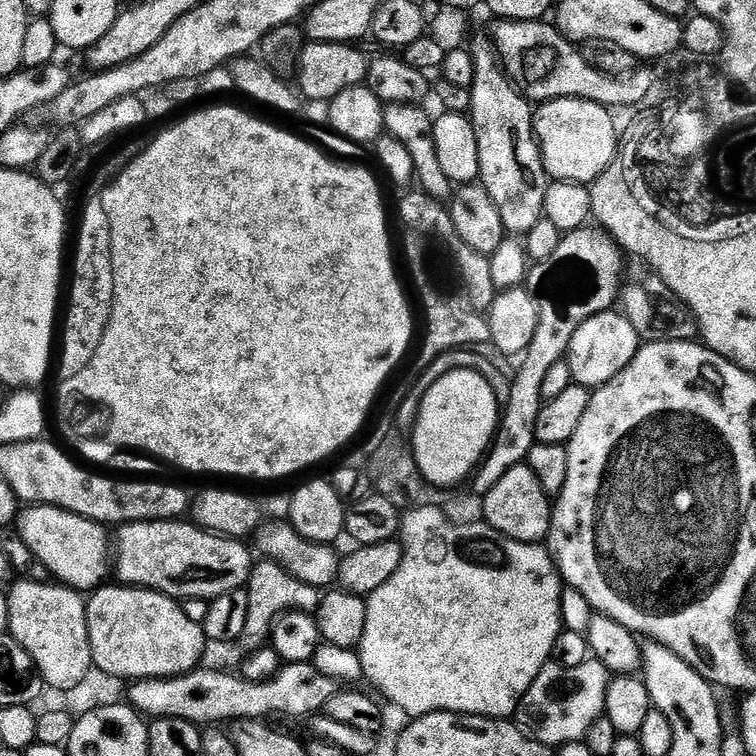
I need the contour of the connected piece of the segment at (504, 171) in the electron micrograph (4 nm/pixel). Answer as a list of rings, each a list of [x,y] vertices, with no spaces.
[[[487,39],[484,40],[470,48],[476,71],[470,89],[470,119],[478,138],[480,180],[490,198],[499,206],[505,233],[527,234],[544,216],[544,191],[548,188],[550,177],[544,171],[544,158],[534,139],[533,105],[525,99],[521,89],[508,79],[495,47]]]

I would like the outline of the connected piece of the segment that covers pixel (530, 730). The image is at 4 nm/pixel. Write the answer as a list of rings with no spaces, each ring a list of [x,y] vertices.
[[[595,658],[588,659],[577,668],[563,668],[555,662],[549,663],[538,674],[538,678],[534,678],[530,690],[526,690],[520,700],[515,723],[540,744],[559,746],[575,740],[583,741],[605,715],[604,695],[609,681],[608,669]]]

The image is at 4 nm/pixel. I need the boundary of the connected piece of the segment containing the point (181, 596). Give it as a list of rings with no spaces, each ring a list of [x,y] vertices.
[[[147,520],[137,524],[126,524],[114,536],[114,576],[117,581],[126,578],[126,586],[138,588],[153,588],[158,586],[158,592],[164,592],[181,602],[202,602],[202,592],[198,588],[218,586],[220,596],[233,592],[247,585],[252,574],[254,557],[248,553],[247,543],[233,540],[219,534],[213,534],[195,523],[184,524],[180,520]]]

